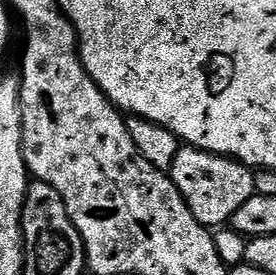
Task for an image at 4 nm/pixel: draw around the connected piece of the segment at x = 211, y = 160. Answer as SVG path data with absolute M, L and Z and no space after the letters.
M183 147L179 155L175 155L171 176L191 215L195 215L198 223L206 227L228 226L235 211L239 211L239 207L243 207L243 203L247 203L247 199L251 199L257 191L254 170L248 165L192 147Z

